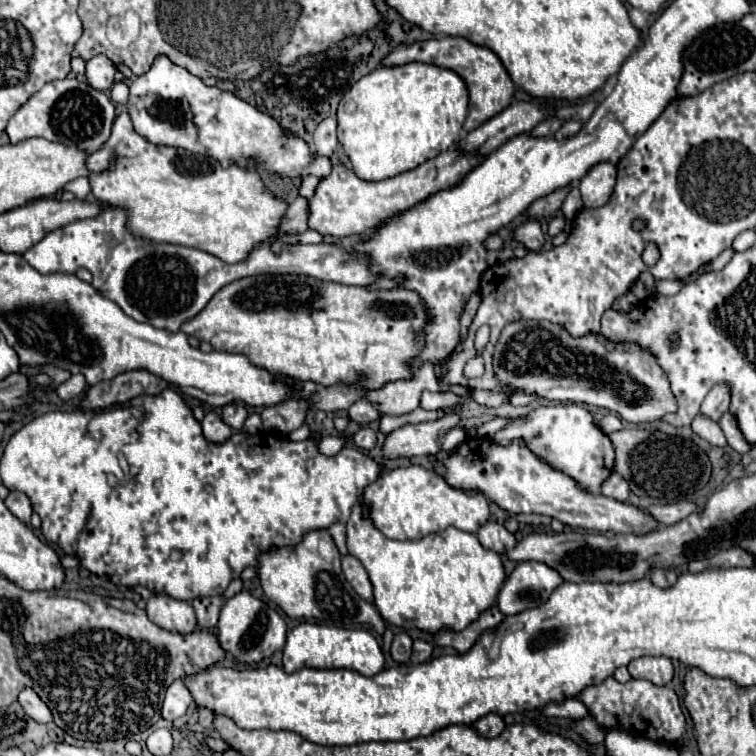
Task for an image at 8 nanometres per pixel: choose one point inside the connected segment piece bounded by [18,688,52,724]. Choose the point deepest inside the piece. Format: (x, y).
(33, 706)

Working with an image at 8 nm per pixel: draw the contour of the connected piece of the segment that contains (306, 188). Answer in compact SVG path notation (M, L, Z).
M307 176L302 179L300 186L298 187L299 195L310 198L313 196L319 179L315 176Z

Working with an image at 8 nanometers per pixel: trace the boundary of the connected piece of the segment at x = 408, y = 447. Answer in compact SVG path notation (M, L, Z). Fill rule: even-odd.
M448 410L444 418L434 422L418 422L418 424L404 424L394 432L386 434L382 446L382 458L412 458L412 456L426 456L438 454L442 450L444 434L458 424L458 414Z

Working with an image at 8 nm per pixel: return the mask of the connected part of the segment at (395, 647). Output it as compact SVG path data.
M398 632L392 640L392 648L390 648L392 660L402 664L402 662L410 662L410 654L412 654L412 638L406 632Z

